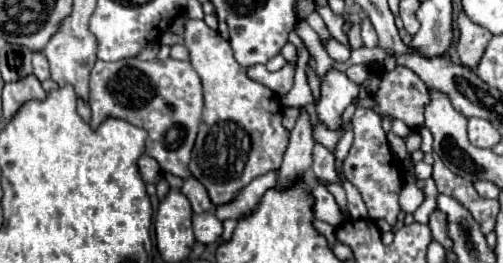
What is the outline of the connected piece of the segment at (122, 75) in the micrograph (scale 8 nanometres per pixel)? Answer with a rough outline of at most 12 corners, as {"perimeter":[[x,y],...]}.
{"perimeter":[[98,60],[92,114],[148,132],[190,178],[202,84],[190,62]]}

